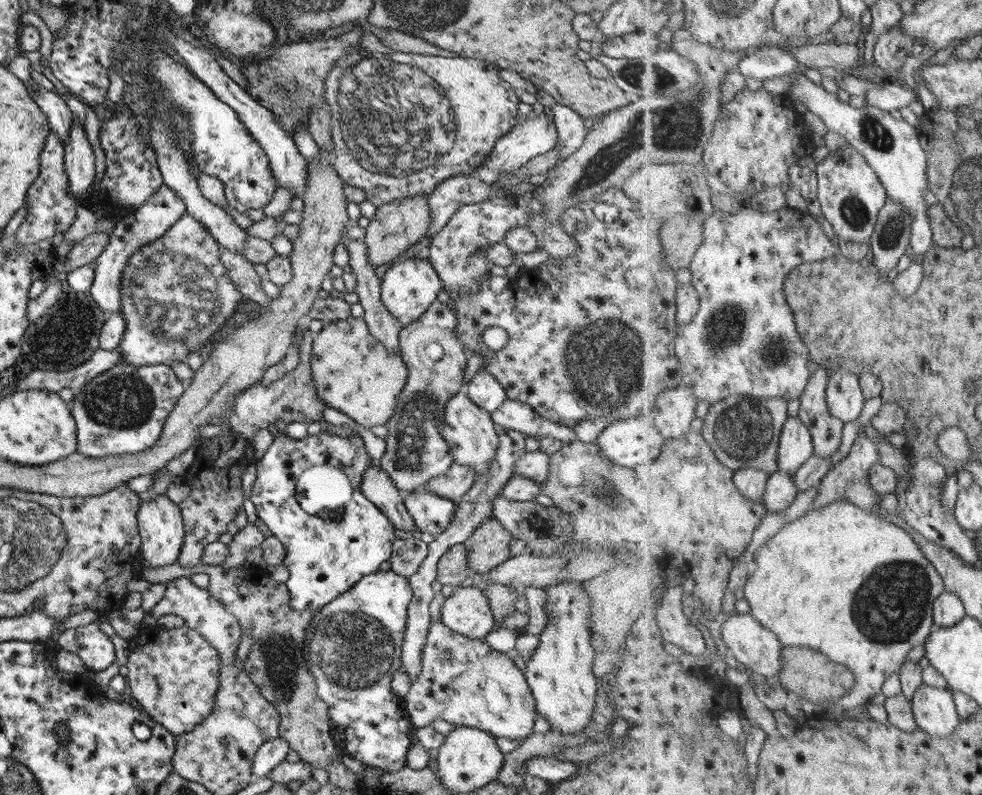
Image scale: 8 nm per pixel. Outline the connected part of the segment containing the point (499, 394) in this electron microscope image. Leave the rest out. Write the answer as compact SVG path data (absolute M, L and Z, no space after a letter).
M482 367L471 381L463 386L463 391L475 406L489 414L506 399L501 385Z

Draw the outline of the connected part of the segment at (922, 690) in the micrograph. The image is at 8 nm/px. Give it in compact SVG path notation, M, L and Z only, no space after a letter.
M921 686L912 700L912 709L920 730L935 737L947 737L961 723L951 689Z

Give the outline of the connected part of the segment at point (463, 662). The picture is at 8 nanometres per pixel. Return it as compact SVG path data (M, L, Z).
M439 620L430 624L425 636L420 657L418 681L410 688L410 695L403 699L405 712L416 728L424 727L435 719L445 720L451 726L464 726L485 731L495 738L520 740L527 738L533 730L536 708L527 687L524 674L513 664L508 654L492 650L485 641L463 638L447 629Z

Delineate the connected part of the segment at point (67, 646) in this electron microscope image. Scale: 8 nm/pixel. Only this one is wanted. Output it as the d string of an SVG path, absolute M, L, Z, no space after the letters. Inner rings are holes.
M91 623L61 632L54 645L57 650L77 655L87 671L97 672L114 664L114 649L110 639L95 623Z

